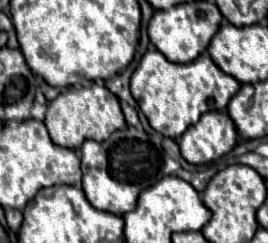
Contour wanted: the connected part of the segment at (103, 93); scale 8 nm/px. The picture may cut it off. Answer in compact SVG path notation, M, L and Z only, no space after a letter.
M91 84L87 88L69 88L61 92L55 100L49 102L43 122L49 130L51 140L57 146L71 150L79 150L85 140L103 142L107 140L107 136L111 136L111 132L123 130L127 126L117 96L113 96L105 86L97 84Z

